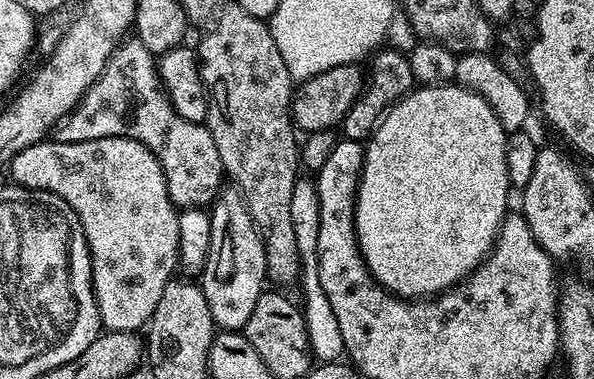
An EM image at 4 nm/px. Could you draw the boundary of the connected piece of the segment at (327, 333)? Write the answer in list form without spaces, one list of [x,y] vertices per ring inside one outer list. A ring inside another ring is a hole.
[[[294,181],[291,192],[291,228],[295,231],[295,244],[301,257],[299,287],[305,297],[303,313],[305,315],[306,340],[309,342],[310,355],[320,363],[338,361],[344,353],[343,336],[339,336],[339,324],[335,321],[335,312],[331,312],[331,302],[323,292],[317,275],[317,240],[319,238],[319,204],[317,188],[312,181]]]

